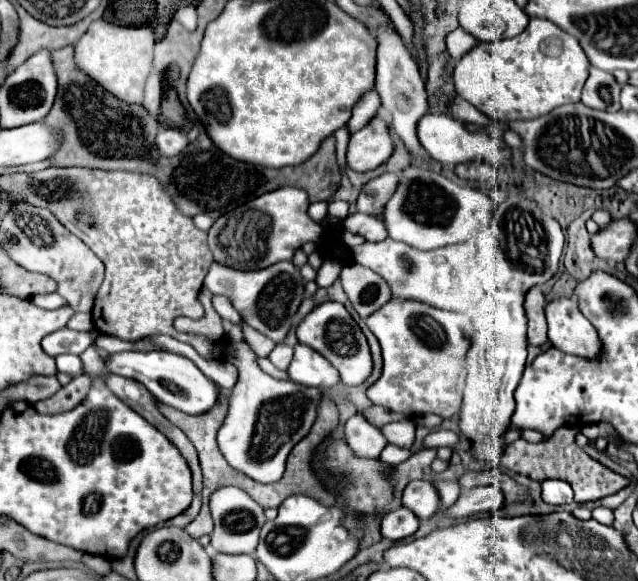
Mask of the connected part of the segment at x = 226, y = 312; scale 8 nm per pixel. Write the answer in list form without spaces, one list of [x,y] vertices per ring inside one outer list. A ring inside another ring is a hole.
[[[217,298],[212,299],[215,311],[217,311],[223,319],[229,319],[229,321],[233,321],[233,323],[237,323],[237,325],[239,325],[239,323],[241,323],[241,315],[235,311],[235,308],[232,306],[230,301],[227,298],[218,299],[221,300],[218,301]]]

